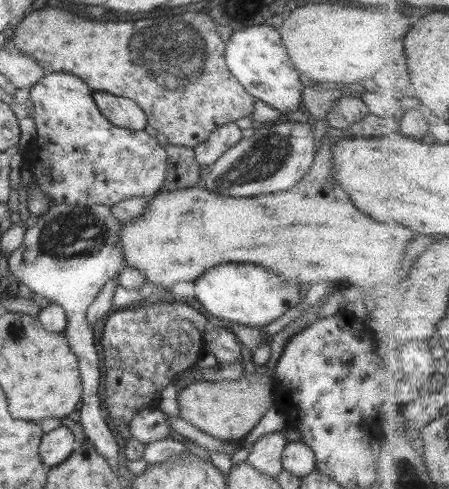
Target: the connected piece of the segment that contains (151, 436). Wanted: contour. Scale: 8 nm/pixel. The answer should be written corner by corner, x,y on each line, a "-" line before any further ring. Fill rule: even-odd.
160,409
139,411
128,422
128,433
144,444
167,439
171,435
167,417

